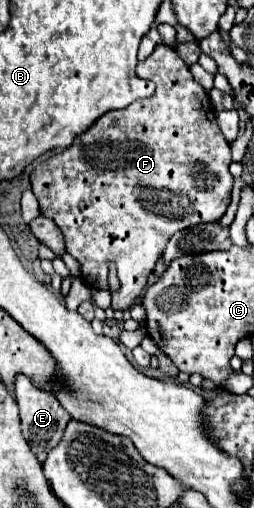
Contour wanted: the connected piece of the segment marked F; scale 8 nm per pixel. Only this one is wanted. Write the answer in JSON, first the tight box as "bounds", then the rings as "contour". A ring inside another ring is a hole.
{"bounds":[30,45,234,309],"contour":[[[156,45],[156,49],[152,51],[152,55],[144,61],[138,63],[136,67],[136,75],[138,77],[148,77],[150,81],[156,83],[156,91],[148,97],[148,99],[140,99],[134,101],[132,105],[128,105],[126,109],[118,109],[118,111],[108,111],[106,115],[102,115],[86,133],[82,133],[80,137],[74,139],[74,145],[68,147],[66,151],[62,151],[60,155],[52,157],[48,163],[42,163],[34,169],[30,183],[32,183],[32,191],[36,195],[36,199],[40,201],[40,211],[44,217],[52,219],[60,231],[64,233],[66,239],[66,249],[68,253],[80,261],[82,265],[82,281],[90,287],[90,289],[110,289],[108,285],[108,273],[110,273],[110,265],[118,267],[118,281],[120,281],[120,289],[112,291],[112,309],[130,309],[134,305],[134,301],[142,295],[142,291],[146,289],[148,277],[154,271],[156,261],[162,257],[162,251],[168,243],[168,239],[182,231],[184,227],[192,227],[192,225],[200,225],[200,223],[216,223],[222,219],[222,215],[226,213],[228,205],[230,205],[230,193],[232,193],[232,183],[234,177],[228,171],[228,165],[232,163],[232,155],[230,155],[230,145],[224,139],[218,123],[216,123],[216,109],[208,97],[208,93],[202,89],[200,83],[194,81],[190,69],[186,67],[186,63],[178,57],[176,49],[172,49],[170,45]]]}

